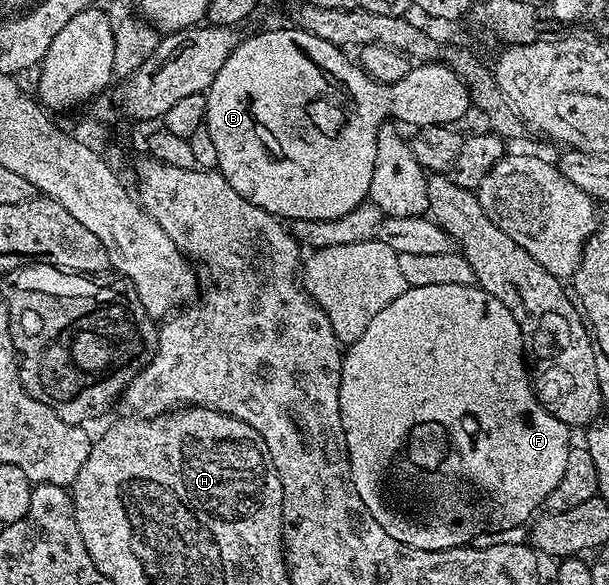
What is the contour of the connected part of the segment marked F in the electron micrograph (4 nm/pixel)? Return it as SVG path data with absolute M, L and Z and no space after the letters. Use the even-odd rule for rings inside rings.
M471 284L405 289L403 295L387 303L387 307L383 307L383 311L379 311L379 315L375 315L375 319L367 323L367 331L363 331L363 335L359 335L359 339L355 339L355 343L344 350L341 359L339 411L343 419L351 479L355 483L355 491L359 491L359 499L363 499L375 523L379 523L379 527L383 527L383 531L387 531L391 539L407 543L407 547L419 547L423 551L460 549L476 542L476 537L481 533L480 527L473 525L473 504L480 497L489 501L495 516L501 517L503 528L513 529L525 520L528 522L544 506L547 495L555 491L559 478L567 468L571 429L551 416L542 402L541 405L537 402L537 397L529 386L529 373L525 370L525 357L521 354L521 349L523 350L523 338L519 323L515 323L511 311L507 311L507 307L503 307L503 303L495 299L495 295Z

